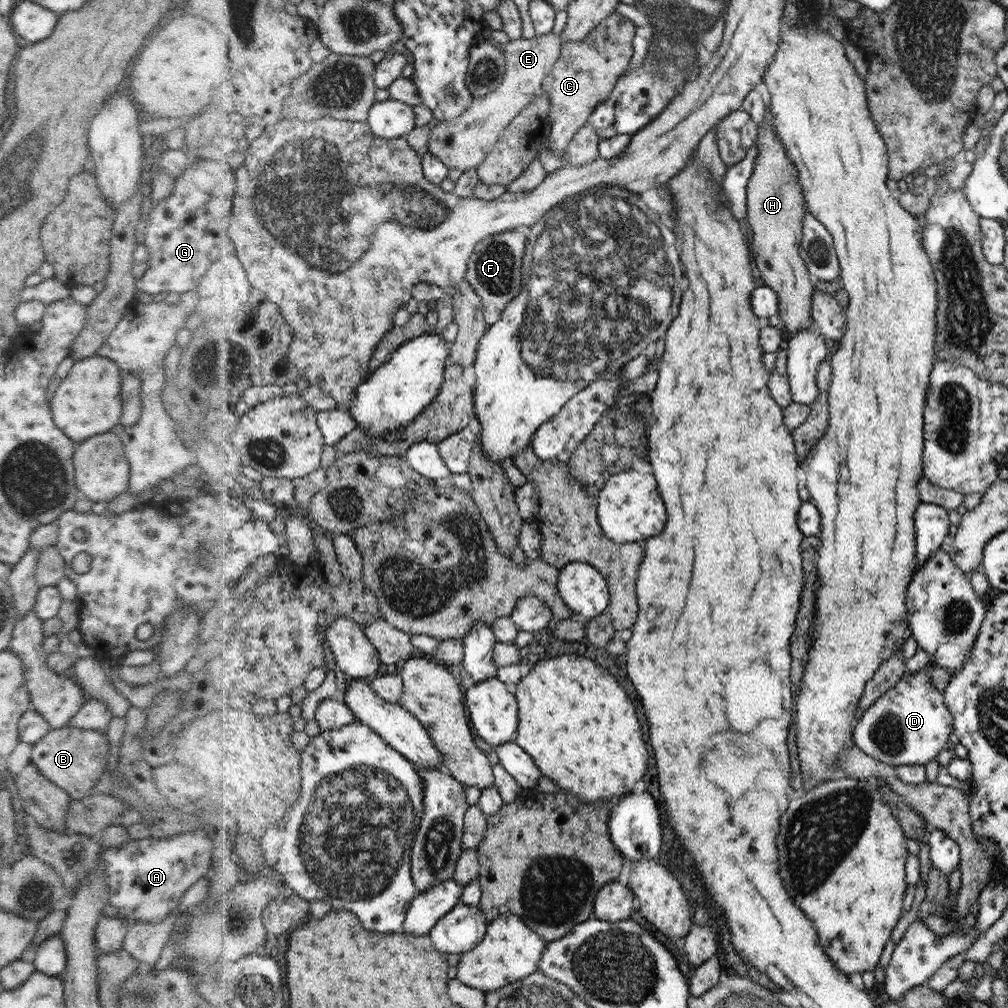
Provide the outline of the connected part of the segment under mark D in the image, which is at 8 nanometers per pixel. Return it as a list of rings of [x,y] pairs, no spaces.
[[[930,666],[919,672],[908,672],[902,675],[900,682],[890,691],[886,691],[854,724],[853,740],[855,746],[875,760],[890,766],[927,765],[938,756],[938,752],[946,746],[950,730],[952,730],[952,712],[942,698],[942,693],[932,684]]]

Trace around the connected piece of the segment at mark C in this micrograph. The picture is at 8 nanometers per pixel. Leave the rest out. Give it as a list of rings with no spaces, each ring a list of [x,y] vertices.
[[[614,12],[602,24],[581,41],[568,41],[561,48],[560,56],[552,65],[550,73],[544,78],[543,92],[550,97],[550,134],[548,149],[540,150],[538,158],[547,174],[565,166],[562,156],[572,136],[587,124],[588,117],[598,104],[609,98],[616,82],[629,68],[632,58],[637,27],[634,22],[620,13]]]

